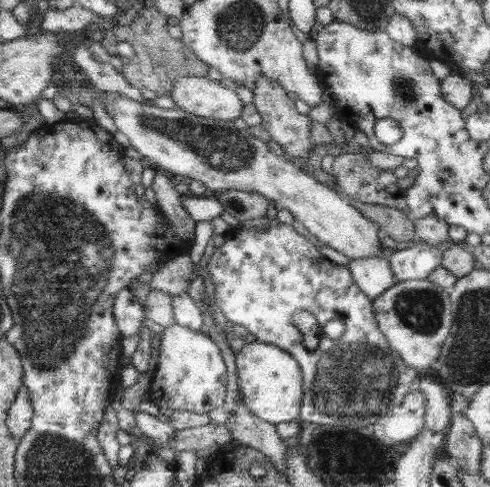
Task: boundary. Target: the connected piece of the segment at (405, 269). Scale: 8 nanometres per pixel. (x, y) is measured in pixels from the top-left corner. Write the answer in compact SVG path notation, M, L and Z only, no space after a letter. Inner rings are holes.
M417 241L411 247L393 250L387 261L395 275L395 281L405 279L426 279L427 274L441 264L442 250L437 245Z

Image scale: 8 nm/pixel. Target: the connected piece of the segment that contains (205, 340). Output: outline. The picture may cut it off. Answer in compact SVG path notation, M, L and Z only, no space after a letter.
M175 323L162 332L158 363L147 398L163 415L170 416L175 411L207 413L213 408L221 409L225 398L225 378L227 374L223 358L208 335Z

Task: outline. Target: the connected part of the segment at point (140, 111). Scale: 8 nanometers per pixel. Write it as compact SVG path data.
M105 91L102 96L119 132L130 139L144 160L157 168L188 176L211 191L245 189L247 192L257 192L269 202L275 202L277 209L287 210L294 221L303 225L318 241L342 252L348 259L384 256L380 233L374 224L337 192L288 162L285 156L279 157L269 152L265 142L251 136L247 129L237 130L233 121L196 116L177 107L167 110L147 106L119 93Z

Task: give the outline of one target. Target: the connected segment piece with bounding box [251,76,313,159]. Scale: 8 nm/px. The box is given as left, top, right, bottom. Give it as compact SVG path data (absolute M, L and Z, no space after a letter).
M259 76L254 84L253 100L251 104L260 115L262 126L269 133L271 140L279 144L281 149L293 157L305 159L309 148L313 146L309 135L309 125L312 123L307 116L298 114L294 103L289 100L283 88L276 84L275 80Z

